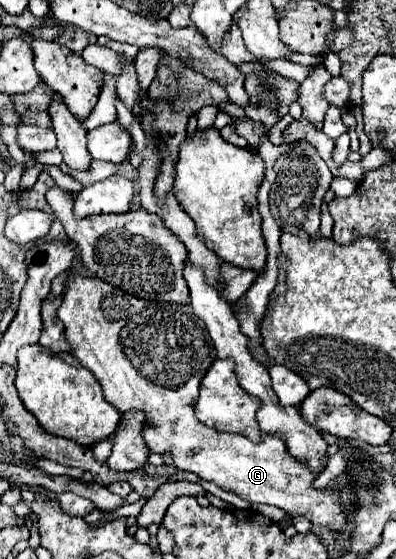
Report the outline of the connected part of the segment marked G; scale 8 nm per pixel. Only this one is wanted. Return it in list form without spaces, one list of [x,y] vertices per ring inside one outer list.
[[[69,275],[67,285],[69,289],[59,307],[59,319],[65,325],[65,337],[71,343],[73,355],[79,359],[81,365],[95,373],[103,387],[105,399],[121,413],[129,409],[145,411],[147,425],[143,429],[143,437],[151,451],[171,453],[173,465],[177,469],[195,473],[205,481],[213,481],[221,489],[233,491],[249,503],[275,505],[289,515],[305,515],[309,521],[329,525],[333,531],[343,529],[339,499],[333,499],[331,495],[327,497],[325,491],[311,489],[315,475],[287,453],[287,447],[279,437],[267,435],[261,443],[251,443],[243,435],[221,433],[205,427],[201,421],[195,419],[193,411],[199,395],[199,385],[211,363],[217,359],[217,351],[211,339],[207,339],[207,329],[203,327],[203,321],[191,311],[189,305],[147,303],[125,291],[119,291],[117,287],[101,279],[81,275]]]

